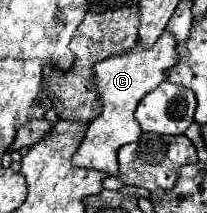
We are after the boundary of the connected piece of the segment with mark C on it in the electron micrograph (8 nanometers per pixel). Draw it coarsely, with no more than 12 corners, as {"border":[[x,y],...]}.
{"border":[[164,32],[150,50],[94,64],[102,112],[72,166],[118,176],[118,148],[142,134],[134,110],[176,64]]}

